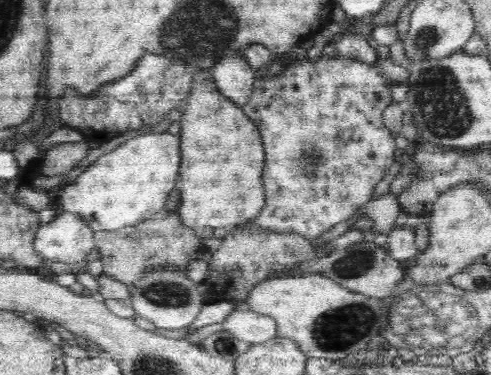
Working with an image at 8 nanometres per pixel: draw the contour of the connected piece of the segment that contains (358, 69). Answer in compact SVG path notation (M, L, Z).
M323 54L317 61L310 61L306 57L295 58L293 60L294 64L282 70L280 75L256 78L253 93L248 97L247 104L242 107L244 114L254 122L260 131L266 160L263 168L265 205L258 213L258 216L255 216L250 221L251 224L257 224L261 228L271 230L276 234L293 232L298 236L303 236L311 240L316 239L319 235L324 234L324 232L328 232L330 228L336 226L336 224L340 224L343 220L348 220L356 213L357 208L370 200L372 201L374 188L382 182L382 178L390 170L390 166L394 162L394 152L396 152L397 147L393 134L384 126L383 113L389 108L389 104L393 102L393 98L390 92L389 80L384 77L382 71L375 65L364 64L351 58L347 59L340 54L332 56Z

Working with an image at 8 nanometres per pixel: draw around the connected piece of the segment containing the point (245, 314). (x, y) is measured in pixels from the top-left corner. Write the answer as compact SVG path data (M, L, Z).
M246 307L234 309L234 312L229 314L222 324L223 330L252 345L262 344L276 337L278 331L274 318Z

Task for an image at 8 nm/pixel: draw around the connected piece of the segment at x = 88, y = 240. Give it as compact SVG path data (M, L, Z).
M68 212L59 213L52 221L42 223L36 230L33 245L35 250L48 262L57 260L66 264L86 261L86 256L95 248L94 233L80 216Z

